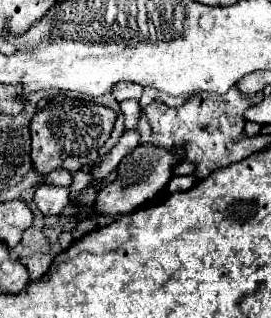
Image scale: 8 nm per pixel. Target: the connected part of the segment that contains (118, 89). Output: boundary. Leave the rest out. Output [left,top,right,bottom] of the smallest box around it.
[113,83,143,101]

